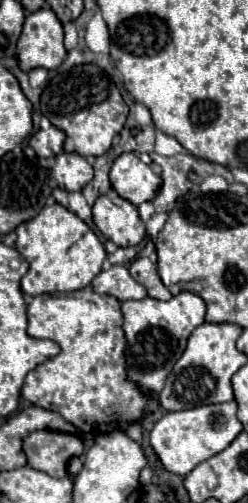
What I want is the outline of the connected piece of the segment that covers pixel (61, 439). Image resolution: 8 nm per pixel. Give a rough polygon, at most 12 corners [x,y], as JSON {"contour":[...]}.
{"contour":[[36,430],[24,438],[28,464],[64,478],[84,444],[74,434]]}

